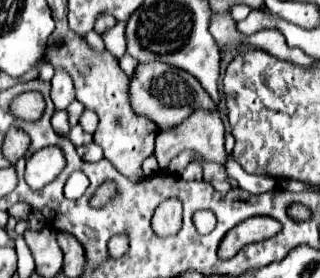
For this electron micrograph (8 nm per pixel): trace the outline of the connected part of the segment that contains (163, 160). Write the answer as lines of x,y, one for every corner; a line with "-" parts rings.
194,110
182,124
166,130
164,134
156,136
156,160
160,168
166,168
168,162
182,150
196,150
202,154
206,160
218,160
218,164
224,164
226,160
226,150
224,150
224,126
216,110

